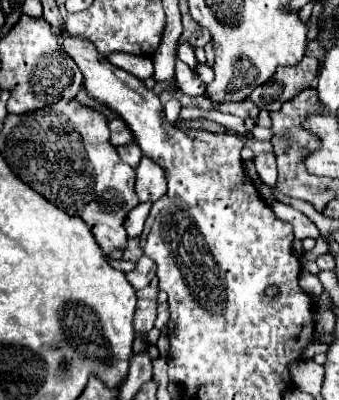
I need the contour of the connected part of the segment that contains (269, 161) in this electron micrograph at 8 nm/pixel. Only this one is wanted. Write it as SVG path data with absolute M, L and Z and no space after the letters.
M273 151L259 153L255 157L255 169L257 169L257 175L261 177L261 181L265 181L267 185L277 183L277 163L275 163L275 153Z

